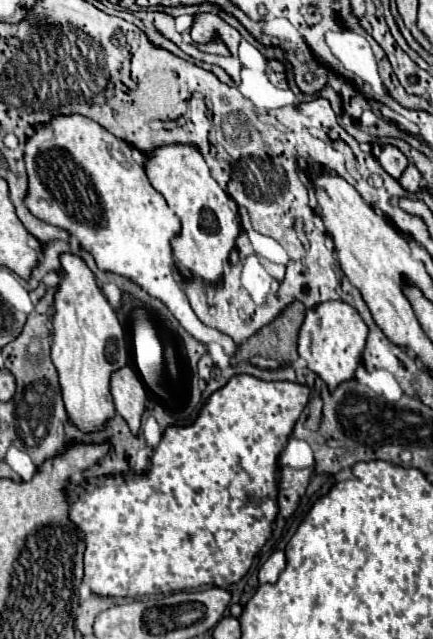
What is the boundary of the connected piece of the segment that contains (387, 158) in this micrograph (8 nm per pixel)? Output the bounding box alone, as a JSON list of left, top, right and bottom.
[377,146,409,180]

